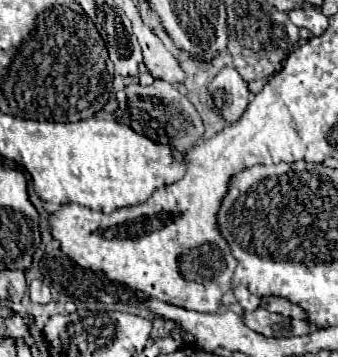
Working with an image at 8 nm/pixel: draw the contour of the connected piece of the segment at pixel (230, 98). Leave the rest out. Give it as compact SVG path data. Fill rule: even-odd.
M223 68L209 86L209 98L221 118L233 124L249 104L249 88L235 68Z

